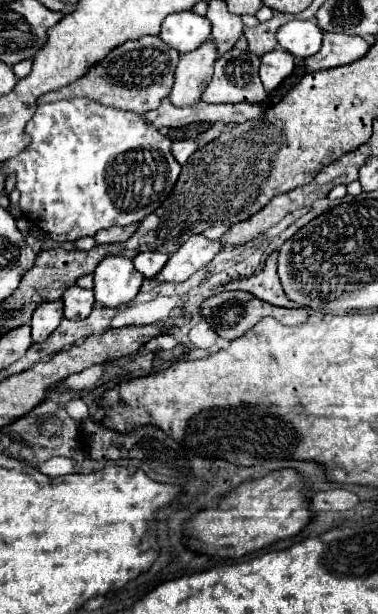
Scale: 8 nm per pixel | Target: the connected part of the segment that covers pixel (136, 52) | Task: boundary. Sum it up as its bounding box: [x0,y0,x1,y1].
[40,36,178,112]

